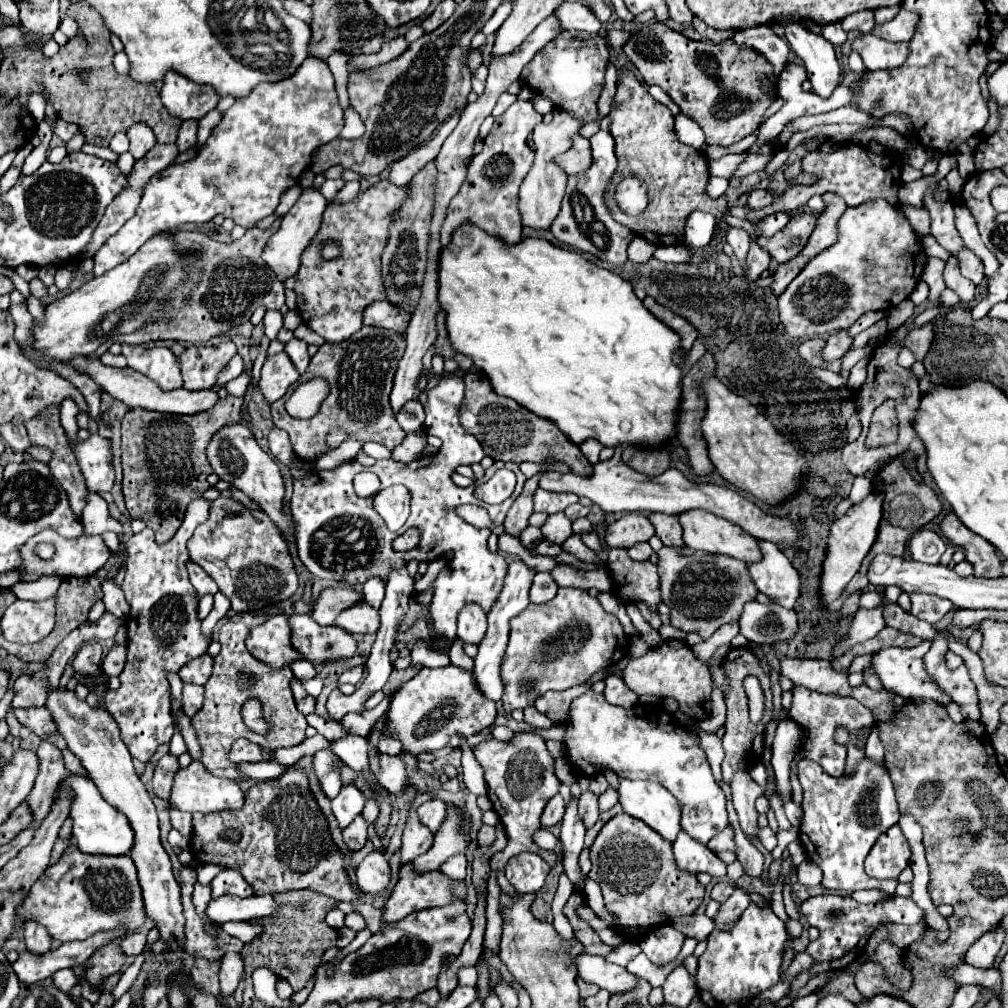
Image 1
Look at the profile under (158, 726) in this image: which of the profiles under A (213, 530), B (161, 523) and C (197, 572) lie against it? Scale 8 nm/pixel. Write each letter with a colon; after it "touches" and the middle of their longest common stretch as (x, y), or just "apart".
A: touches (195, 529)
B: touches (177, 529)
C: touches (190, 580)

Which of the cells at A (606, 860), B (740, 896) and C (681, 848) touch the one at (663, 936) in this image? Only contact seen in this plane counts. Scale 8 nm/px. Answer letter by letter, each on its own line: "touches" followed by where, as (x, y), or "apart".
A: touches (652, 927)
B: apart
C: apart

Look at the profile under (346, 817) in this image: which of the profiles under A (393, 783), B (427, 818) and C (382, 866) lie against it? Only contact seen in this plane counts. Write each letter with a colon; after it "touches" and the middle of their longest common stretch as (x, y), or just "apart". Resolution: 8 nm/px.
A: apart
B: apart
C: apart

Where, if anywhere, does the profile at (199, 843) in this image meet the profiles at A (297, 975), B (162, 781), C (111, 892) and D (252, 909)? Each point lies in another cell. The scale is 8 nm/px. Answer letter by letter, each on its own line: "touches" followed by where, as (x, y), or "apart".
A: touches (307, 889)
B: apart
C: apart
D: touches (263, 894)

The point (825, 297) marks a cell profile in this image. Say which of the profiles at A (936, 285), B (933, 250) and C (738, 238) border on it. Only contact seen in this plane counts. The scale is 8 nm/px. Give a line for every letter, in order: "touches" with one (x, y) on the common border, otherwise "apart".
A: touches (923, 268)
B: touches (923, 248)
C: apart

